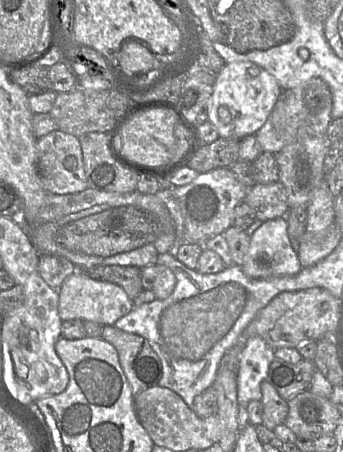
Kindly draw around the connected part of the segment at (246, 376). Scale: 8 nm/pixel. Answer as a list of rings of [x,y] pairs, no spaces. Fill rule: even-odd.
[[[260,336],[250,337],[240,352],[237,369],[237,399],[239,405],[262,399],[261,383],[267,379],[274,349]]]

